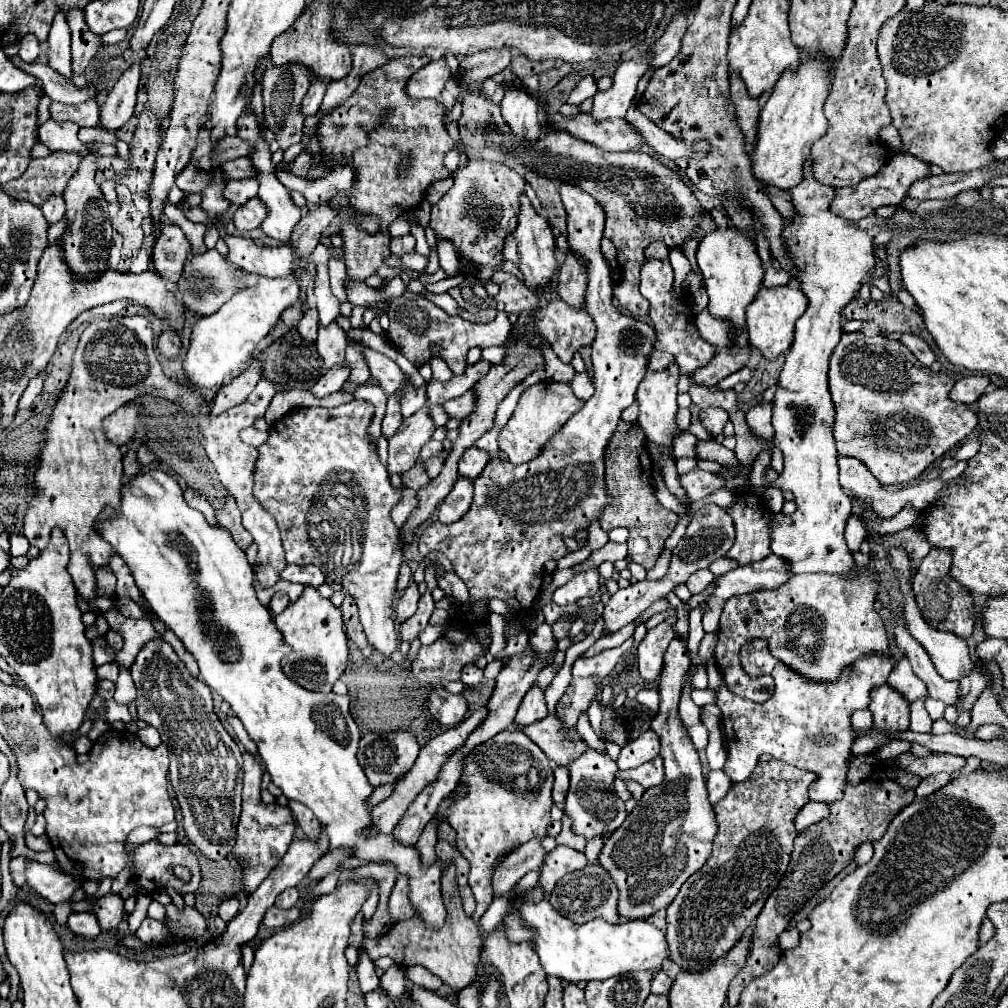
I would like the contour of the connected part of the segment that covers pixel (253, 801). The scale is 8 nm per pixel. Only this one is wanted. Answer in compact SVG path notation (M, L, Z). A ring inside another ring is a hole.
M243 751L242 759L245 761L245 779L243 779L243 811L237 827L237 843L233 847L233 857L241 867L243 873L243 889L251 895L261 881L271 873L271 869L279 863L285 855L289 843L295 835L295 819L291 809L283 805L265 805L259 795L261 785L261 767L259 759L249 751Z

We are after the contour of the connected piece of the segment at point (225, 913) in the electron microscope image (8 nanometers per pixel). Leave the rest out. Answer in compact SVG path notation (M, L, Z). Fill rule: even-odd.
M225 899L225 901L219 905L217 915L219 915L223 921L229 923L229 921L237 915L237 911L239 911L239 901L237 901L237 899Z

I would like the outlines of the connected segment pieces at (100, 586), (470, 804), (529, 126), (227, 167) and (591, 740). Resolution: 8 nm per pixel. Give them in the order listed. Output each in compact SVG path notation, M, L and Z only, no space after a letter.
M99 567L95 571L95 579L97 579L97 595L109 597L115 593L115 575L107 567Z
M507 727L489 741L491 745L487 747L487 751L483 743L465 759L461 781L469 785L469 793L459 801L451 801L451 797L445 797L437 809L437 815L445 817L445 821L449 821L451 827L457 831L457 847L471 863L469 887L477 901L477 909L471 919L477 923L477 927L481 927L479 921L493 899L491 869L497 857L517 849L519 845L535 837L545 837L549 811L553 805L553 771L547 755L517 727Z
M509 91L501 101L503 119L511 131L527 141L537 141L543 133L537 119L537 101L523 91Z
M247 157L226 161L222 164L221 169L227 180L243 179L243 177L253 177L255 175L255 171L251 171L251 163L249 163Z
M583 715L583 719L579 719L577 731L579 731L579 735L583 737L583 741L585 741L589 747L597 747L599 751L605 751L605 745L599 741L599 737L595 735L595 731L591 729L591 723L589 723L587 715Z

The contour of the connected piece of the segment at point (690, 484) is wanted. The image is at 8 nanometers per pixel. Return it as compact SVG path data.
M693 469L685 475L679 475L679 483L691 501L703 499L703 497L711 495L715 489L725 487L725 483L715 473L707 473L701 469Z

